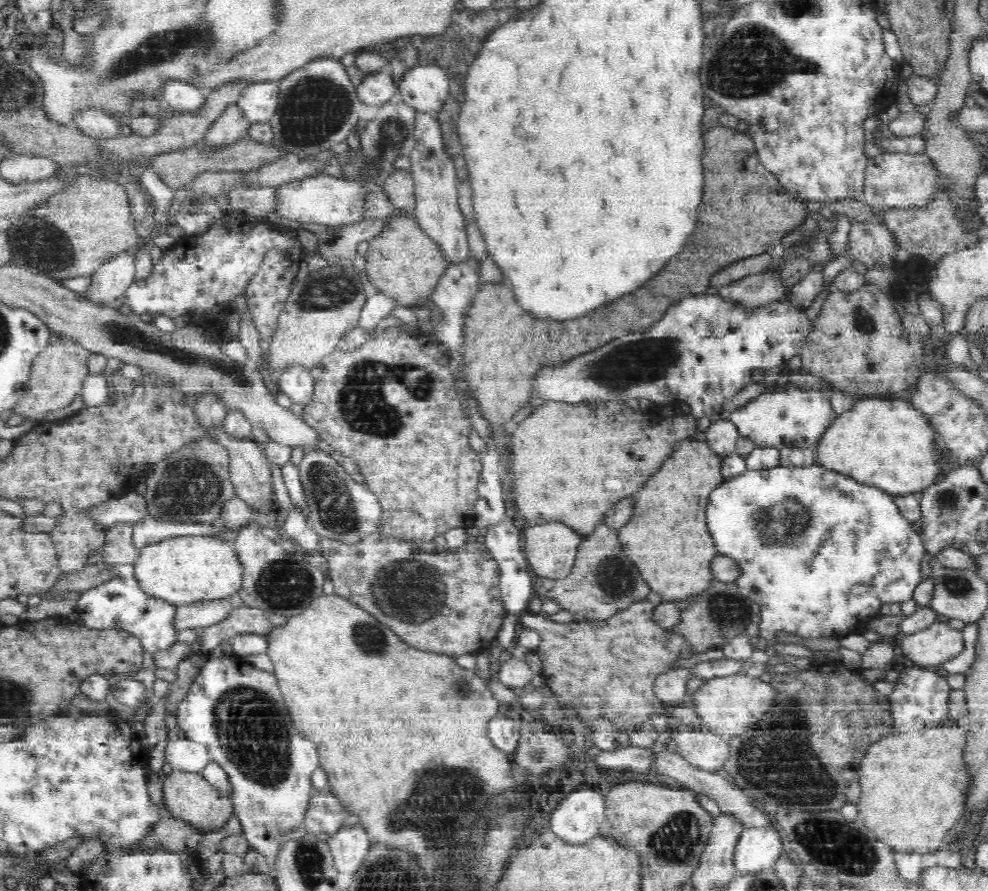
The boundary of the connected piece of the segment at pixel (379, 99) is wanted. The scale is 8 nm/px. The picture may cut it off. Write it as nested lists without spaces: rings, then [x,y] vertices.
[[[388,70],[374,75],[366,75],[357,87],[357,97],[370,107],[379,107],[396,99],[398,92],[399,86],[396,86],[391,72]]]

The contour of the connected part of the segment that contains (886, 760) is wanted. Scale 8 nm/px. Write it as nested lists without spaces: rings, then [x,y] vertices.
[[[942,726],[934,730],[890,734],[878,740],[878,744],[872,744],[858,770],[862,796],[857,804],[857,818],[861,827],[873,832],[880,842],[891,846],[895,852],[928,854],[939,850],[946,832],[964,815],[962,800],[966,800],[966,786],[970,784],[970,775],[963,762],[966,742],[966,731]]]

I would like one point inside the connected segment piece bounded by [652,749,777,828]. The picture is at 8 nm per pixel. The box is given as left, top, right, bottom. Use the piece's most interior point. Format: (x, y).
(732, 801)

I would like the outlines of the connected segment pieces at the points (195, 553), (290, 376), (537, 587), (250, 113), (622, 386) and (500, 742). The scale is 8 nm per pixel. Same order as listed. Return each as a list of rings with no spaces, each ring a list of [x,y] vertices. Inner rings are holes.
[[[182,536],[150,543],[138,551],[134,572],[146,595],[175,605],[230,599],[242,588],[243,567],[233,542],[208,536]]]
[[[288,366],[278,380],[278,391],[286,393],[294,404],[306,406],[313,394],[314,381],[311,371],[303,366]]]
[[[599,523],[594,532],[586,536],[578,546],[573,570],[566,578],[551,580],[538,575],[534,577],[532,583],[536,594],[557,602],[562,609],[568,610],[575,617],[588,620],[610,618],[614,613],[645,600],[649,596],[650,588],[622,550],[618,536],[618,530]]]
[[[261,81],[248,85],[237,101],[236,105],[251,125],[269,122],[279,104],[279,82]]]
[[[718,294],[682,297],[649,329],[622,335],[594,352],[586,352],[586,356],[576,356],[566,364],[566,368],[542,368],[533,380],[533,395],[545,401],[570,404],[596,400],[626,401],[630,398],[647,398],[658,404],[680,400],[690,406],[692,415],[702,418],[719,412],[727,398],[752,382],[754,370],[785,368],[794,356],[801,356],[802,346],[812,328],[813,322],[805,311],[798,311],[782,301],[750,309],[736,306]]]
[[[503,710],[490,720],[490,724],[487,724],[487,731],[493,745],[504,754],[508,754],[509,757],[514,755],[516,748],[521,743],[521,729],[522,724],[506,717]]]

